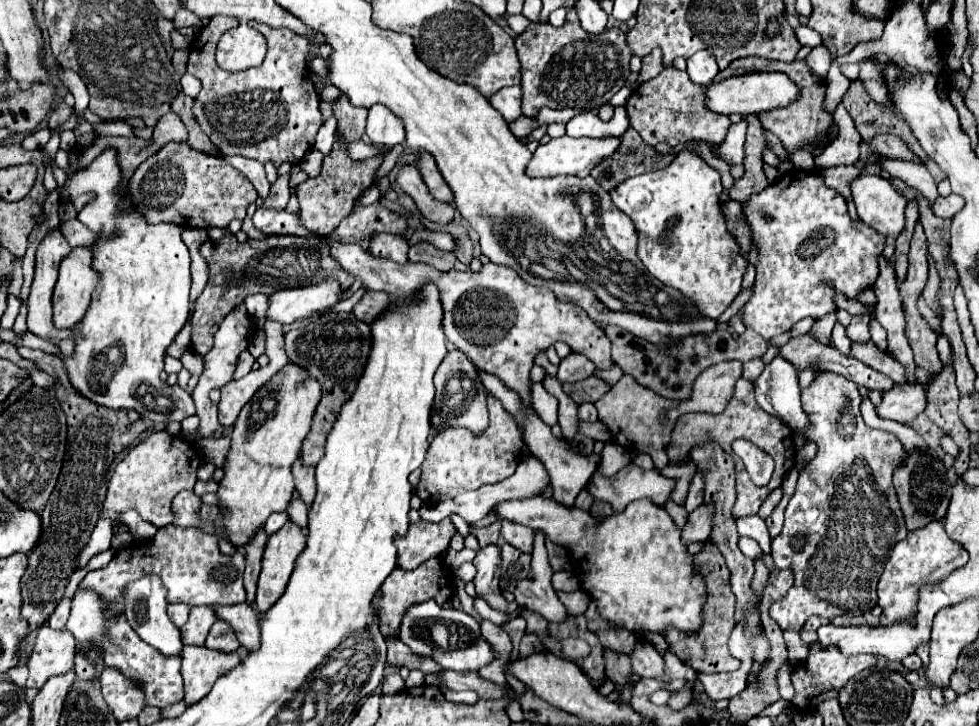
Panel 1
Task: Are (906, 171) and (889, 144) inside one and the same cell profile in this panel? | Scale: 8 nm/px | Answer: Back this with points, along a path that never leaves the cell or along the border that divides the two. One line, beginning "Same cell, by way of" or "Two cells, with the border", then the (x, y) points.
Two cells, with the border (879, 154), (885, 155), (885, 157), (888, 157), (889, 159), (912, 161), (913, 163), (924, 164)

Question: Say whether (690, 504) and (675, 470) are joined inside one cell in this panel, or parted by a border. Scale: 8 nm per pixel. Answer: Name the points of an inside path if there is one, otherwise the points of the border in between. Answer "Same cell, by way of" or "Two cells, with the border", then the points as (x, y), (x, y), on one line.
Two cells, with the border (684, 506), (685, 501), (687, 500), (687, 497), (689, 495), (691, 481), (695, 476), (695, 473), (697, 472), (698, 468)

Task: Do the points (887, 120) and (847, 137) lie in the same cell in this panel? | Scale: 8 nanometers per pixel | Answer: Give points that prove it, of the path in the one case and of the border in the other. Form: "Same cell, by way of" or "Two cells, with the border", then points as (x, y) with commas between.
Two cells, with the border (842, 102), (847, 108), (849, 115), (853, 118), (855, 127), (861, 134), (862, 140)

